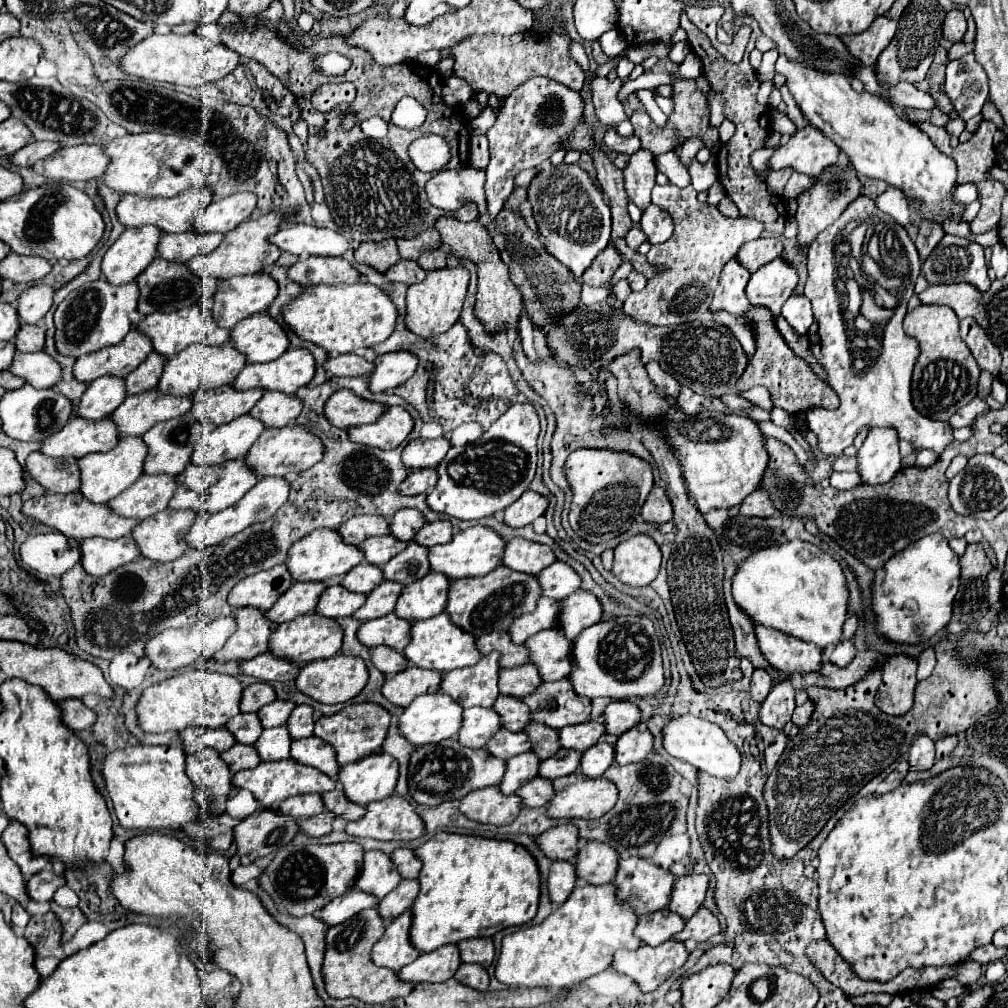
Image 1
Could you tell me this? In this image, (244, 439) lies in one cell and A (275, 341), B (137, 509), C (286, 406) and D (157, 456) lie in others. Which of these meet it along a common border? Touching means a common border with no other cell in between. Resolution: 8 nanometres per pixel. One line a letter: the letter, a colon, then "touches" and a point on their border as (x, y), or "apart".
A: apart
B: apart
C: touches (257, 420)
D: touches (193, 449)

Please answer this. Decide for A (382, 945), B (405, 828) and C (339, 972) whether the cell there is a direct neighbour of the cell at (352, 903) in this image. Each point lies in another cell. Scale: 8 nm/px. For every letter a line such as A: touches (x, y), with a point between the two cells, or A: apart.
A: apart
B: apart
C: touches (351, 917)

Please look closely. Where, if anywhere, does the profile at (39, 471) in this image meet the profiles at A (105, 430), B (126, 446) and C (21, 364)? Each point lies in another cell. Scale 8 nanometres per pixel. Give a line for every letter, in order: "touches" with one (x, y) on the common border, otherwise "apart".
A: touches (56, 457)
B: touches (79, 474)
C: apart

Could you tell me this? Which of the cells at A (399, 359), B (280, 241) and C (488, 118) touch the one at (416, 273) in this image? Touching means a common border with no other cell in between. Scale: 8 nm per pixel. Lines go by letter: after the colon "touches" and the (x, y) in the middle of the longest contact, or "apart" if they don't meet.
A: apart
B: apart
C: apart

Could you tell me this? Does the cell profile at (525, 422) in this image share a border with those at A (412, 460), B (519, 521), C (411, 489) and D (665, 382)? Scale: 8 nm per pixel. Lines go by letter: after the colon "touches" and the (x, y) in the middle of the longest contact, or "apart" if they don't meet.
A: touches (443, 457)
B: touches (516, 500)
C: touches (436, 481)
D: apart

